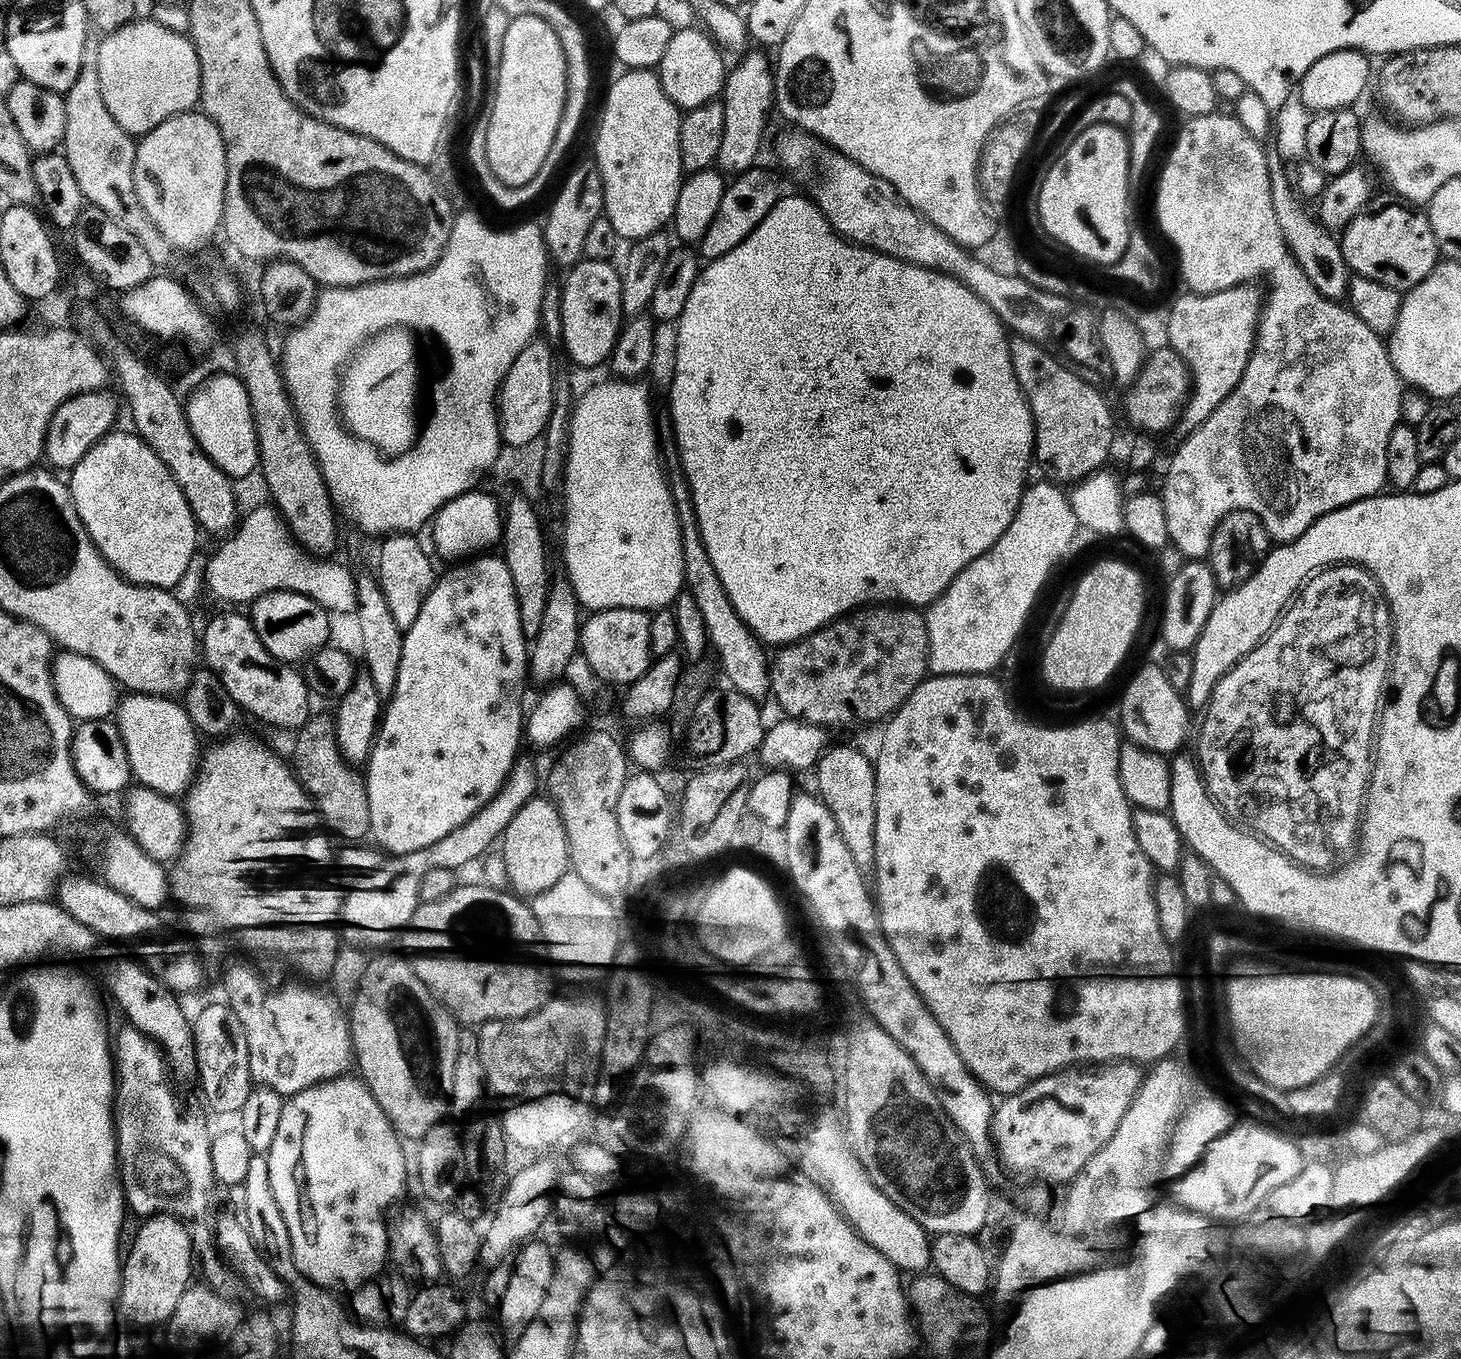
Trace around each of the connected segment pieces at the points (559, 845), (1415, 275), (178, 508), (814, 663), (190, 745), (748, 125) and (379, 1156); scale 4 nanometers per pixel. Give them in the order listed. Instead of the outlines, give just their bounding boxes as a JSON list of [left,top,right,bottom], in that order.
[[498,794,570,898],[1338,202,1441,290],[66,432,198,590],[770,606,929,724],[114,692,198,797],[715,50,774,174],[267,1074,410,1288]]

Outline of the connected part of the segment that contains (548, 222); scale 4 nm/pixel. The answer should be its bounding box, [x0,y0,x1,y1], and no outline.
[542,163,604,269]

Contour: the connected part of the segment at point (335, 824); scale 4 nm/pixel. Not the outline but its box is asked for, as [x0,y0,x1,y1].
[290,715,371,841]

